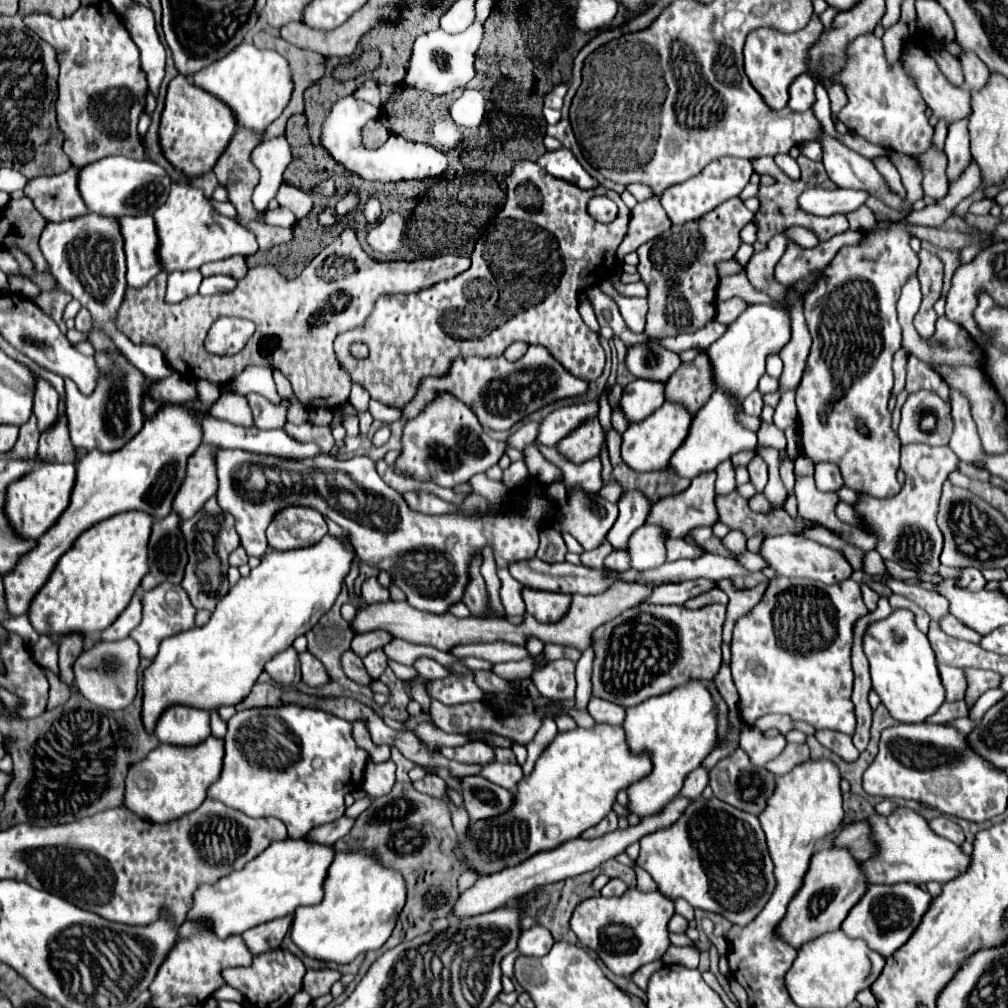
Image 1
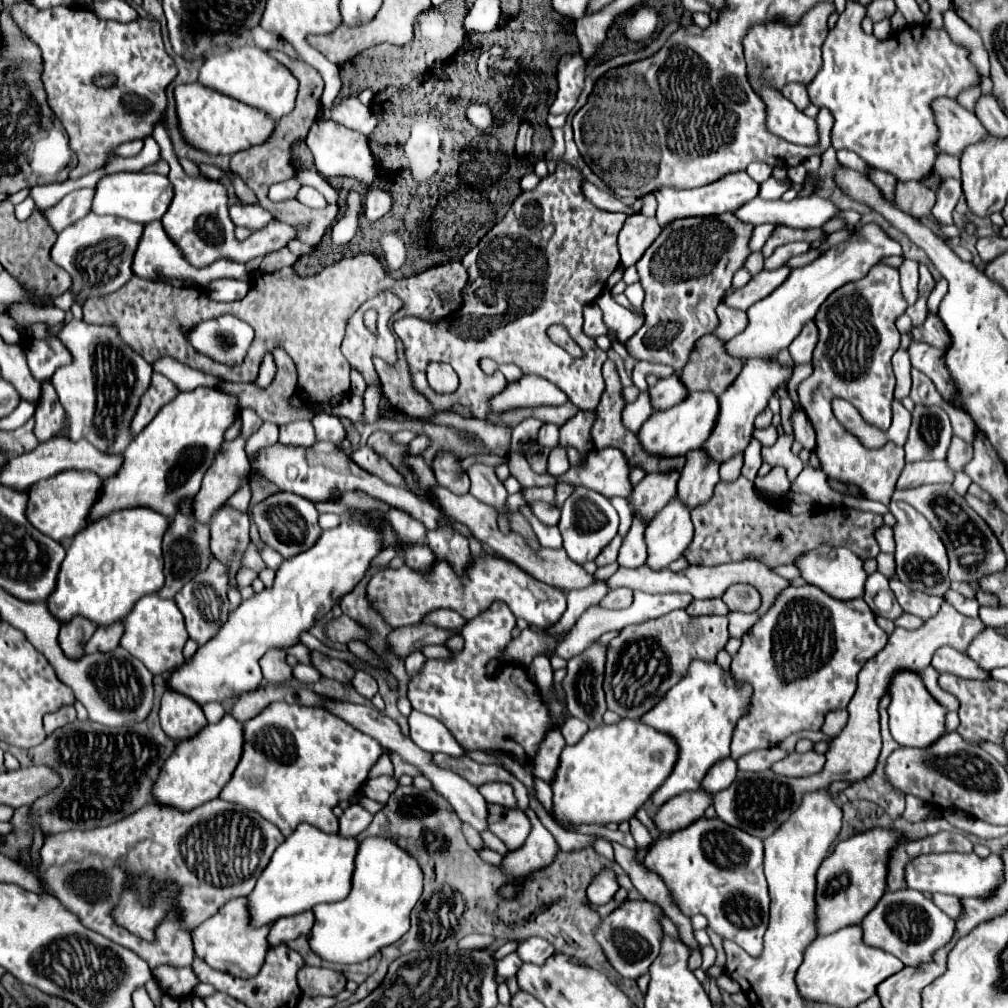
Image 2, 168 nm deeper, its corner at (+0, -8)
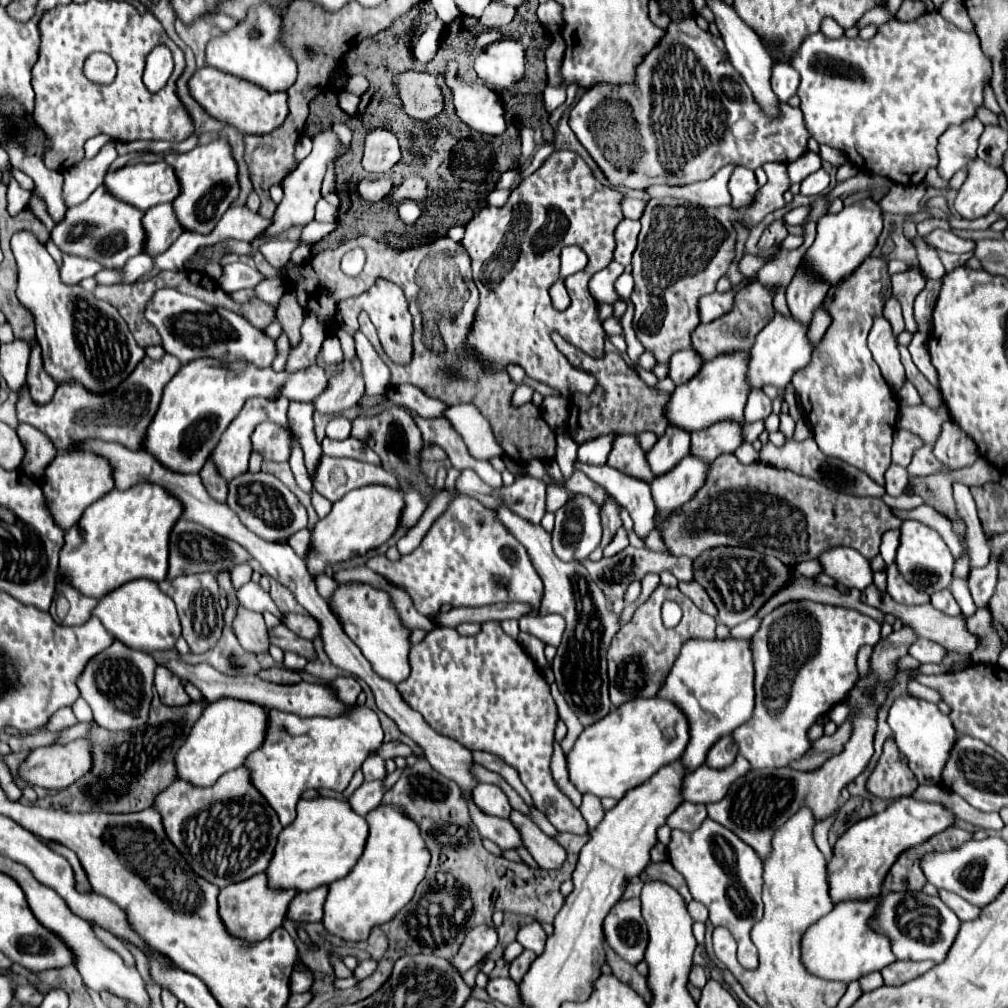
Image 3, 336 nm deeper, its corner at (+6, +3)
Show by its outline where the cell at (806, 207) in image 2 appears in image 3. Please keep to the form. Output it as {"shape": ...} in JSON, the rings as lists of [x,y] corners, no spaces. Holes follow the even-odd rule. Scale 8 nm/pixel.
{"shape":[[[729,164],[718,170],[710,180],[704,180],[700,184],[688,184],[688,186],[653,185],[646,190],[651,197],[684,198],[688,202],[696,202],[700,206],[728,206],[732,204],[732,196],[726,188],[736,165]]]}

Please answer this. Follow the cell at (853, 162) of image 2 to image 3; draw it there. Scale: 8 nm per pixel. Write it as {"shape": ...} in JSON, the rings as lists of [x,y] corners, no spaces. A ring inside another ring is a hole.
{"shape":[[[820,146],[820,158],[826,160],[826,162],[830,162],[836,168],[840,168],[842,164],[848,162],[846,156],[838,148],[832,148],[832,146]]]}

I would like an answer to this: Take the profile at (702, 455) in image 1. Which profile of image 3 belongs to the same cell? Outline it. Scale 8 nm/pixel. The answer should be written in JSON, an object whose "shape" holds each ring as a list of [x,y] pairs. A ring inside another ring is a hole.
{"shape":[[[778,312],[774,314],[772,322],[756,336],[754,346],[750,348],[750,360],[748,360],[748,384],[752,386],[752,390],[762,390],[766,384],[776,386],[778,390],[782,390],[796,368],[806,366],[810,362],[812,356],[812,346],[806,338],[808,328],[802,326],[800,322],[796,322],[792,316],[784,318]]]}

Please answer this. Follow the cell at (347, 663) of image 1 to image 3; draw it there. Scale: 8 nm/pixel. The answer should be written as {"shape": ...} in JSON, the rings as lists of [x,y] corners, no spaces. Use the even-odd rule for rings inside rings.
{"shape":[[[284,624],[276,626],[274,630],[270,630],[270,642],[280,646],[284,652],[296,652],[296,654],[300,654],[300,656],[304,656],[308,660],[316,660],[314,644],[310,640],[300,638],[292,630],[288,630]]]}

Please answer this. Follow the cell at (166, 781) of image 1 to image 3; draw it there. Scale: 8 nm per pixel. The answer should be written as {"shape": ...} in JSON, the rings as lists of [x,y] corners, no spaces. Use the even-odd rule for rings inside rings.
{"shape":[[[234,698],[210,702],[174,756],[176,778],[192,786],[212,786],[222,774],[240,768],[246,754],[256,750],[264,740],[264,718],[266,710],[258,704]]]}

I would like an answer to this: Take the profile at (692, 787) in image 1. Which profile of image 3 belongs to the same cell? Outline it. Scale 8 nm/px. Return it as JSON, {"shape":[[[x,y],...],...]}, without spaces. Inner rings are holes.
{"shape":[[[724,736],[720,738],[708,752],[708,758],[706,758],[706,764],[710,768],[716,768],[716,770],[722,770],[722,768],[728,768],[734,758],[736,758],[738,750],[736,750],[736,744],[732,742],[730,736]]]}

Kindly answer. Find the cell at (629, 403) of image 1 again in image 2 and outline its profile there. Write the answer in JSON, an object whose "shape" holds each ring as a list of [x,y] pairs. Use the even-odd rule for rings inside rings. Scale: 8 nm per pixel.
{"shape":[[[674,373],[672,377],[660,379],[654,387],[650,387],[650,395],[652,395],[652,405],[658,411],[664,411],[664,409],[670,409],[670,407],[682,403],[686,399],[688,391],[682,385],[678,373]]]}

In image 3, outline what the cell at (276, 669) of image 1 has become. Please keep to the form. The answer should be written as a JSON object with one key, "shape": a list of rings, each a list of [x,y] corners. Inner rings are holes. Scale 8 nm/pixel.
{"shape":[[[240,606],[238,616],[234,620],[234,634],[240,646],[244,646],[244,650],[252,654],[268,654],[270,638],[268,638],[268,628],[264,624],[262,614],[244,610]]]}

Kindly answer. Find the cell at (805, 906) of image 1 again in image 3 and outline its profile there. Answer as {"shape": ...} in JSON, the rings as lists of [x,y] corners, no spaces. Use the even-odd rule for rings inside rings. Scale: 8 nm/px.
{"shape":[[[910,796],[894,800],[884,812],[872,814],[854,826],[850,826],[834,844],[832,858],[826,864],[828,874],[828,892],[832,904],[844,900],[870,900],[880,896],[880,888],[886,872],[890,870],[896,854],[906,850],[908,846],[916,846],[936,834],[952,826],[954,816],[942,808],[940,804],[920,802]]]}

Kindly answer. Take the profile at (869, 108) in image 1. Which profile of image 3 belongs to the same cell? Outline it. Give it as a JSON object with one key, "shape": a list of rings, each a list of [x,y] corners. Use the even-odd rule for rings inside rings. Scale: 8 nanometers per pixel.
{"shape":[[[926,12],[920,18],[912,20],[912,22],[900,22],[900,20],[890,20],[886,22],[886,26],[880,26],[876,36],[870,38],[868,42],[862,40],[860,36],[856,38],[848,38],[848,36],[840,36],[840,38],[828,38],[822,32],[810,34],[804,44],[800,46],[800,50],[796,52],[796,56],[792,56],[790,66],[794,66],[800,74],[800,86],[798,86],[798,96],[802,100],[800,108],[804,110],[804,120],[808,124],[808,132],[812,134],[812,138],[818,144],[828,144],[834,146],[838,150],[842,150],[848,160],[852,164],[856,164],[860,170],[870,172],[870,174],[880,174],[890,178],[896,184],[902,186],[918,186],[924,182],[924,176],[928,172],[928,168],[936,166],[936,140],[938,136],[950,126],[950,124],[960,124],[968,118],[974,116],[974,110],[978,106],[982,106],[982,86],[984,80],[990,78],[992,70],[990,70],[990,60],[984,56],[984,52],[980,50],[980,42],[976,32],[964,32],[960,28],[956,28],[954,24],[950,24],[948,20],[944,20],[940,16],[940,12]]]}

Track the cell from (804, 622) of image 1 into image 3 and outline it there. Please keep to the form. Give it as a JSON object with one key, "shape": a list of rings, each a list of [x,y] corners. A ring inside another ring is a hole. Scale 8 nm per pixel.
{"shape":[[[812,600],[786,602],[762,618],[758,632],[750,638],[756,672],[756,708],[752,718],[732,732],[740,754],[752,764],[752,768],[788,766],[790,760],[800,758],[808,750],[810,740],[806,736],[806,730],[816,722],[818,716],[826,714],[834,704],[842,702],[848,696],[848,690],[852,690],[858,678],[858,650],[862,646],[872,646],[878,640],[880,624],[870,616],[864,616],[850,608],[820,604]]]}

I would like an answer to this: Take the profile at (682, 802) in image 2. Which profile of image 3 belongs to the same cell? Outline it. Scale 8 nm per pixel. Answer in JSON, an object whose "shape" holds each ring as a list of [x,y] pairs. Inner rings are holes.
{"shape":[[[738,756],[734,764],[724,770],[712,770],[704,764],[684,778],[682,788],[680,788],[682,800],[692,802],[692,804],[716,802],[716,800],[724,798],[724,794],[728,792],[728,786],[736,780],[730,776],[732,774],[740,776],[740,774],[746,774],[748,770],[750,770],[750,766],[744,756]]]}

